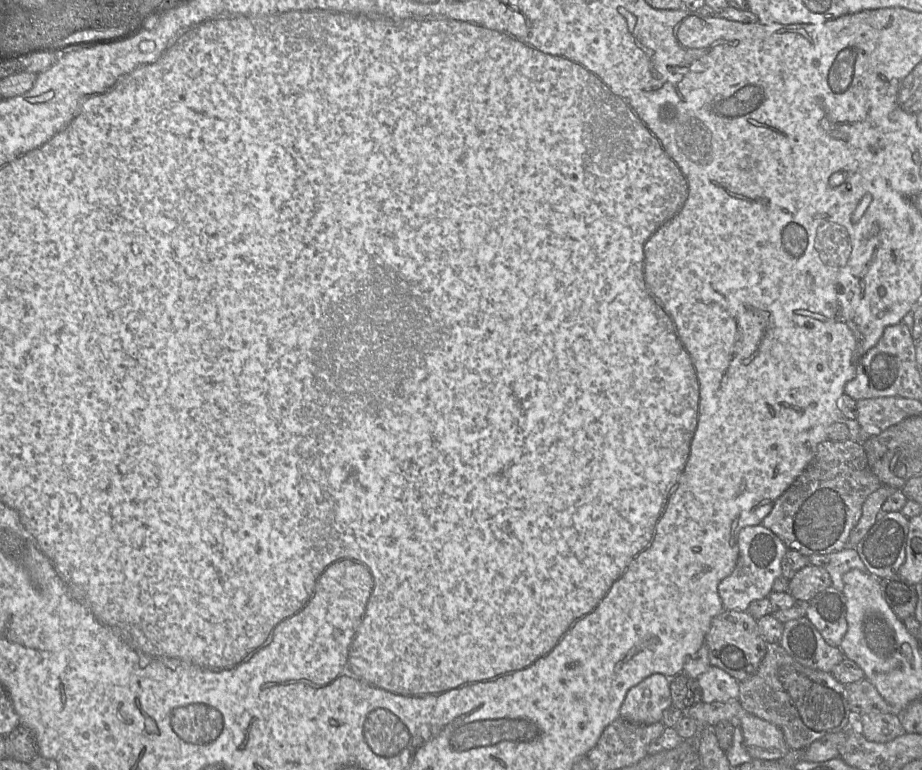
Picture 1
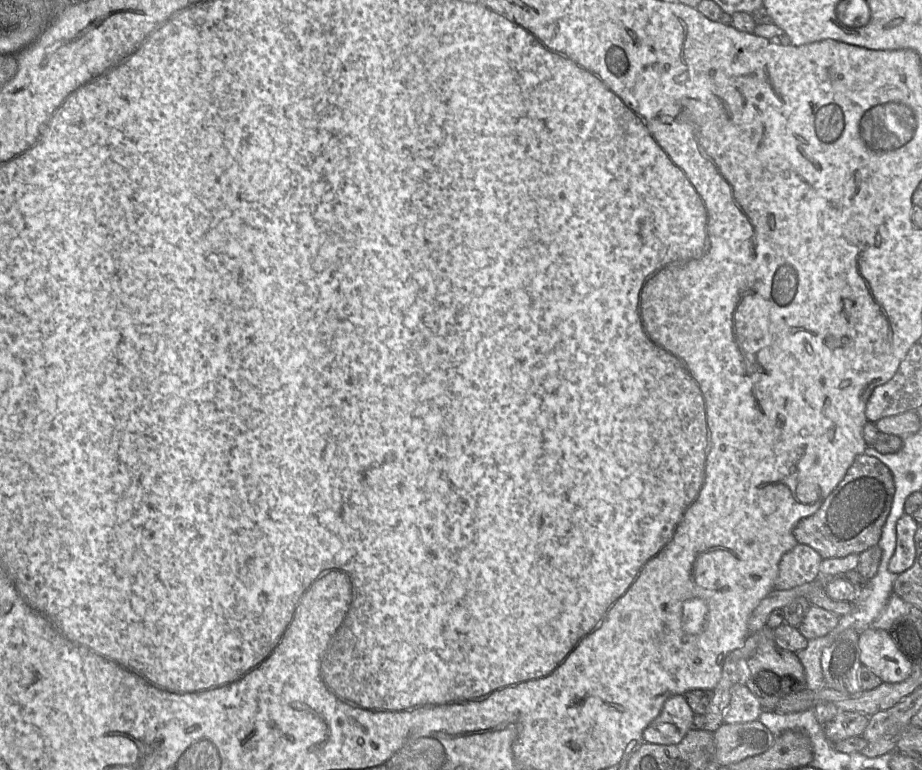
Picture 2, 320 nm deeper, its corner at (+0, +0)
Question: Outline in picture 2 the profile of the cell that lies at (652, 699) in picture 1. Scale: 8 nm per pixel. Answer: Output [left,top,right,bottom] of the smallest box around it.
[643,695,695,744]

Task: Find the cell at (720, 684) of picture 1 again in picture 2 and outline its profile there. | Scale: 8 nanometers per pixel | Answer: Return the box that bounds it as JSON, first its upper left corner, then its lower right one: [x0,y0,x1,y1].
[724,684,764,724]

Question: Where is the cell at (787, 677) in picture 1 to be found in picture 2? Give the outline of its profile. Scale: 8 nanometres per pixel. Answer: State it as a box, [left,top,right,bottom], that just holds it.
[824,711,869,742]

